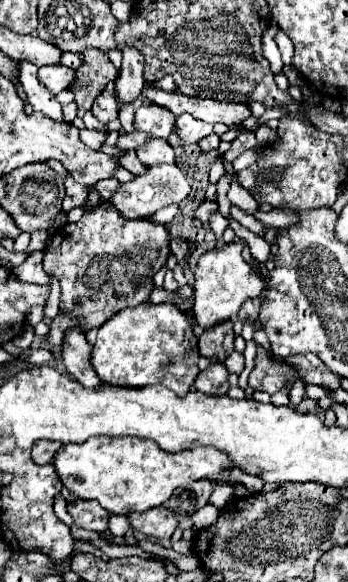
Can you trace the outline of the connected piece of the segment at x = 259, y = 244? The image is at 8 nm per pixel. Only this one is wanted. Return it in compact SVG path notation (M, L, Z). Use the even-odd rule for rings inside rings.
M234 219L229 220L229 226L233 229L236 236L248 243L253 257L259 262L267 262L273 259L269 245L263 238L249 231L247 228L240 225Z

